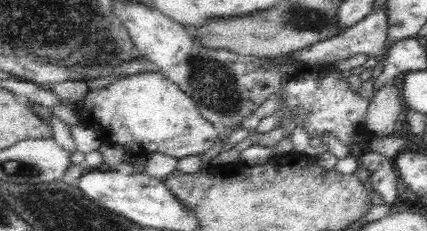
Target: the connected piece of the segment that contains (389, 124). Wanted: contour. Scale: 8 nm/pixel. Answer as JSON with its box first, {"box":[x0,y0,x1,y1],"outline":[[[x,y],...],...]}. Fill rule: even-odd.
{"box":[365,78,404,138],"outline":[[[398,78],[387,82],[367,106],[365,126],[371,138],[389,137],[397,129],[404,104]]]}

